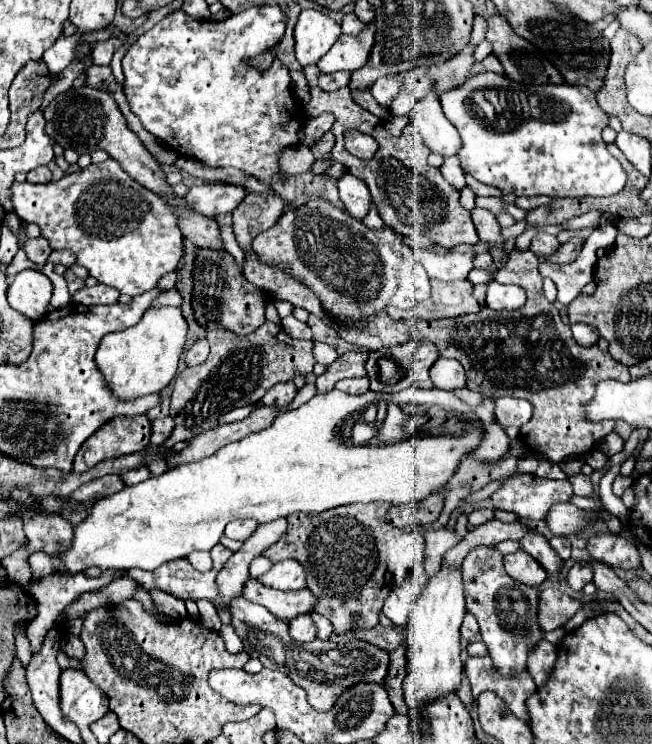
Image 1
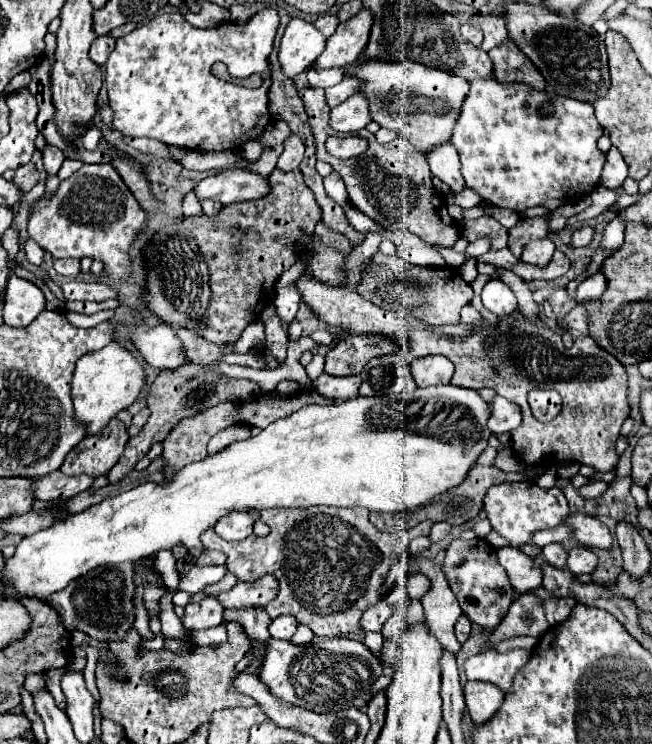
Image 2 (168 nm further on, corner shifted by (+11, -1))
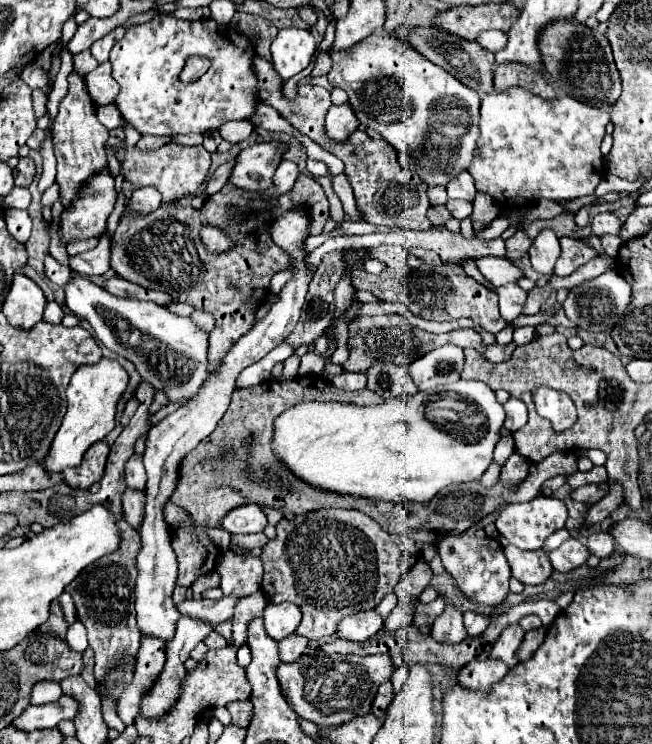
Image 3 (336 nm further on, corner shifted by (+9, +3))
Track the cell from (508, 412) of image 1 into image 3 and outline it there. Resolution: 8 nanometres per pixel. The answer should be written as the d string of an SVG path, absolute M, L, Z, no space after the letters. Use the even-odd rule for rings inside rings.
M509 398L503 406L505 406L505 414L507 414L505 428L509 432L515 432L527 424L527 406L519 398Z

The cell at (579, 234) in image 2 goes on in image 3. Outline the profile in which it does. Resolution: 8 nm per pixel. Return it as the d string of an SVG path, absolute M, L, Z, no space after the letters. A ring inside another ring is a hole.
M605 212L605 214L597 214L591 224L591 234L593 236L605 236L605 234L617 234L619 228L621 228L621 222L611 214L611 212Z

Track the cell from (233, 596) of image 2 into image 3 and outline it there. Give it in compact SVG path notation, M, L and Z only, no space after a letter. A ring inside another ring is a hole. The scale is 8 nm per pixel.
M223 596L221 600L185 600L181 606L177 606L177 610L181 614L207 620L211 626L217 626L233 616L237 602L237 596Z

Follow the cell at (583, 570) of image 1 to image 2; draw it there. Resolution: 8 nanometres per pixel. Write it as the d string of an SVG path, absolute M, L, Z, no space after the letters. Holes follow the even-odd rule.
M575 546L571 552L569 552L569 560L567 560L567 568L579 576L583 572L593 572L597 568L597 554L591 550L591 548L585 548L585 546Z

